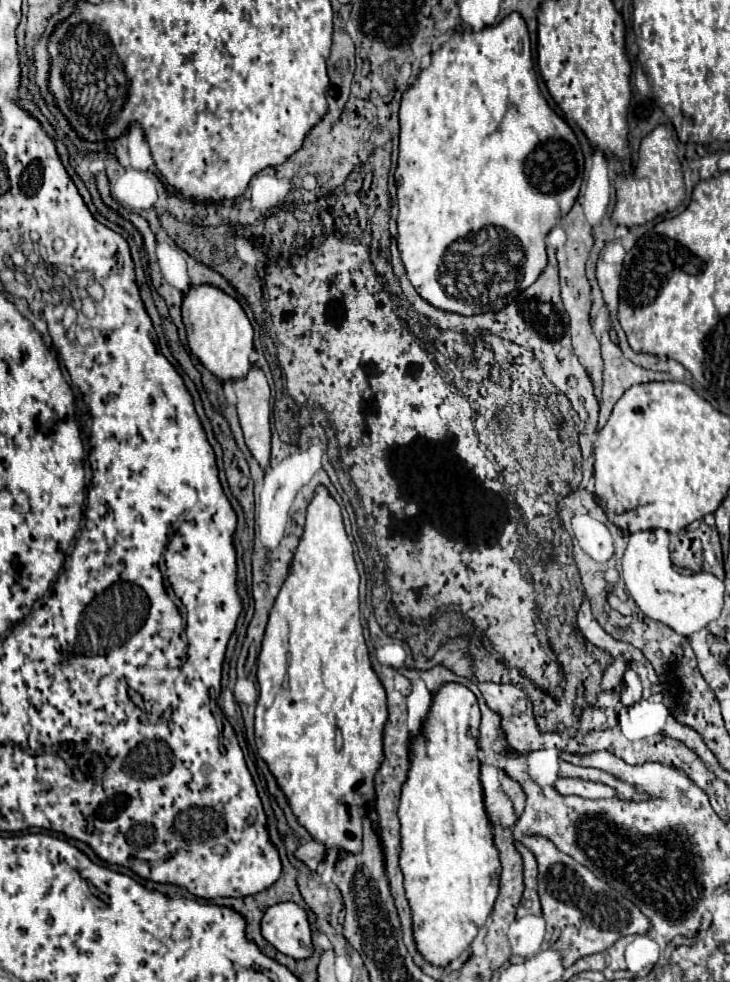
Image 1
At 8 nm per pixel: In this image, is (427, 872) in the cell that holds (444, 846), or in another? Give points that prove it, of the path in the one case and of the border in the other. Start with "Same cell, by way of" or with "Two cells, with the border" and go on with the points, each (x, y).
Same cell, by way of (431, 871)

